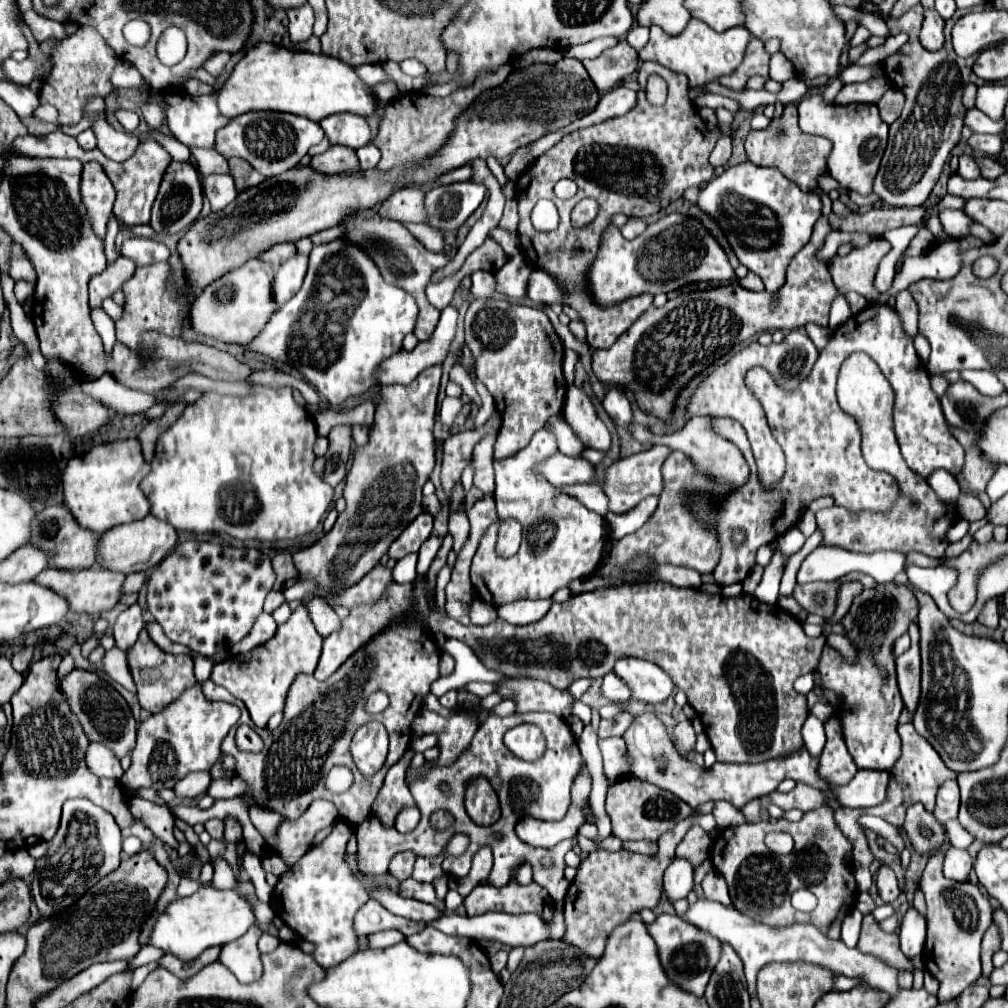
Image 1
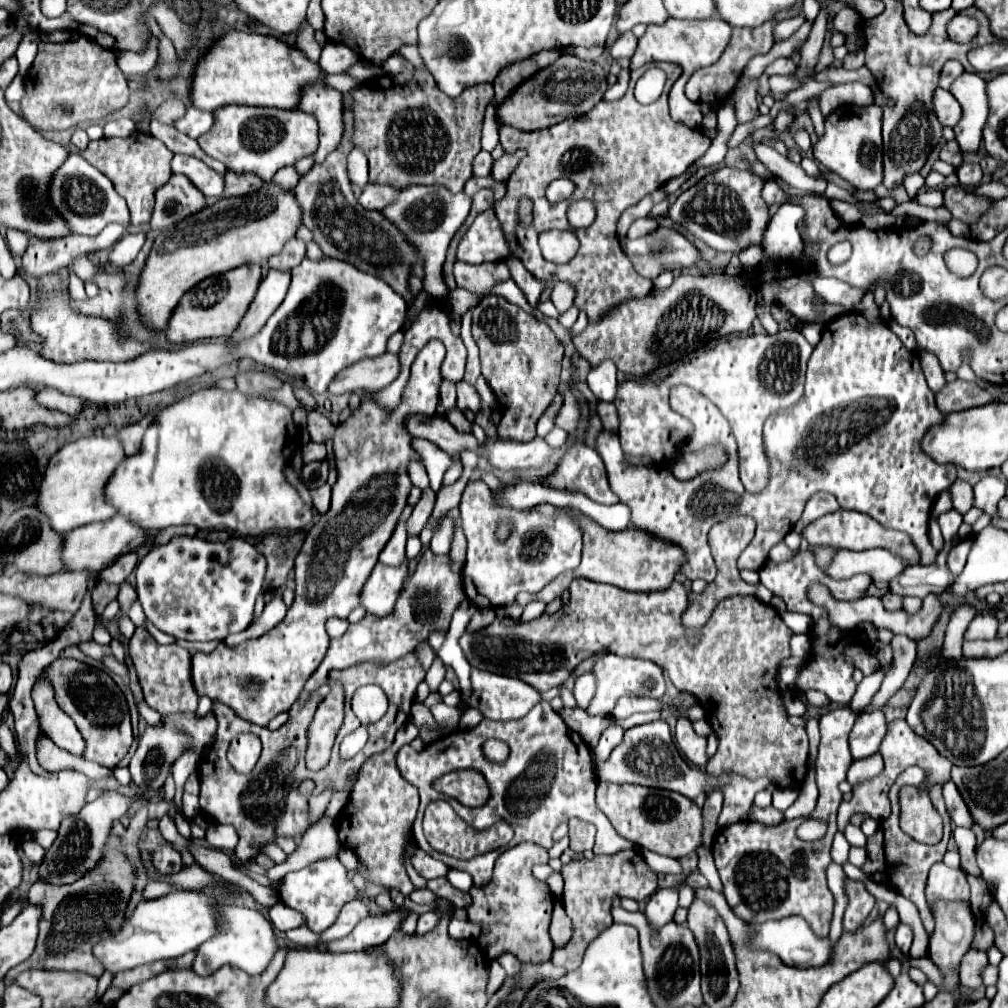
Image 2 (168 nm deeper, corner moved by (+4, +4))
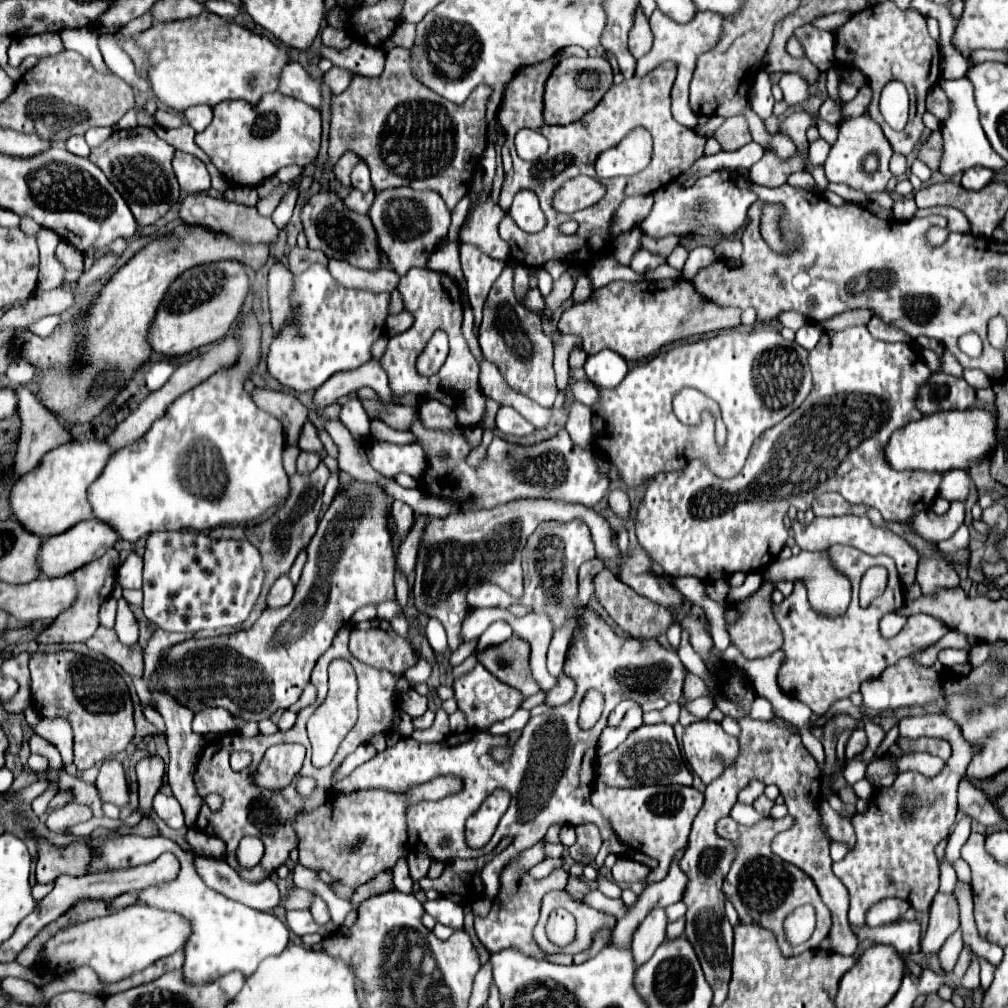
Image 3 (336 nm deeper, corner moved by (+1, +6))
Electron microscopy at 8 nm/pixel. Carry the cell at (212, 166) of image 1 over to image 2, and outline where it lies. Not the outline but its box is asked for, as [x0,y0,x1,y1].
[151,118,225,176]

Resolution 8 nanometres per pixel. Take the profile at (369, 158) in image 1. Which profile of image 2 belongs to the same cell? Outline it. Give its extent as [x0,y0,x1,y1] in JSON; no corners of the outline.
[347,150,367,188]

